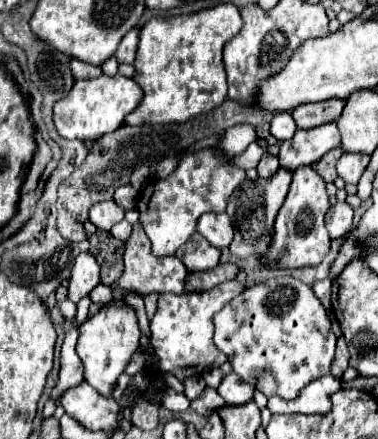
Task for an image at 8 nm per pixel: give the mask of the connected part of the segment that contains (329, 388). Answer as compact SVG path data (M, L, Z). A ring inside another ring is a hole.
M334 376L318 378L318 382L310 382L306 390L302 390L300 398L294 402L282 402L282 398L270 398L268 400L268 410L272 416L276 414L292 414L292 412L302 412L302 414L322 414L326 416L332 410L330 396L342 388L340 380Z

